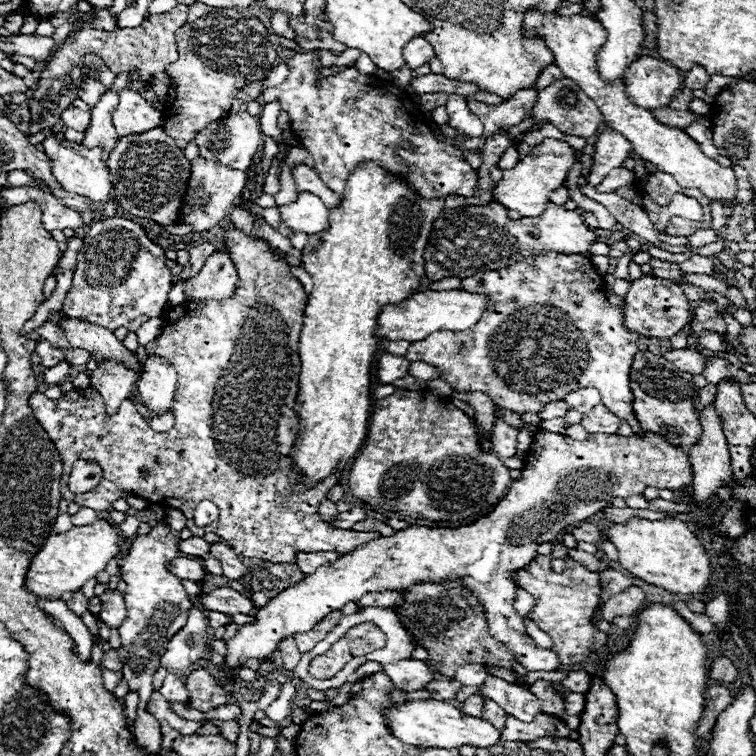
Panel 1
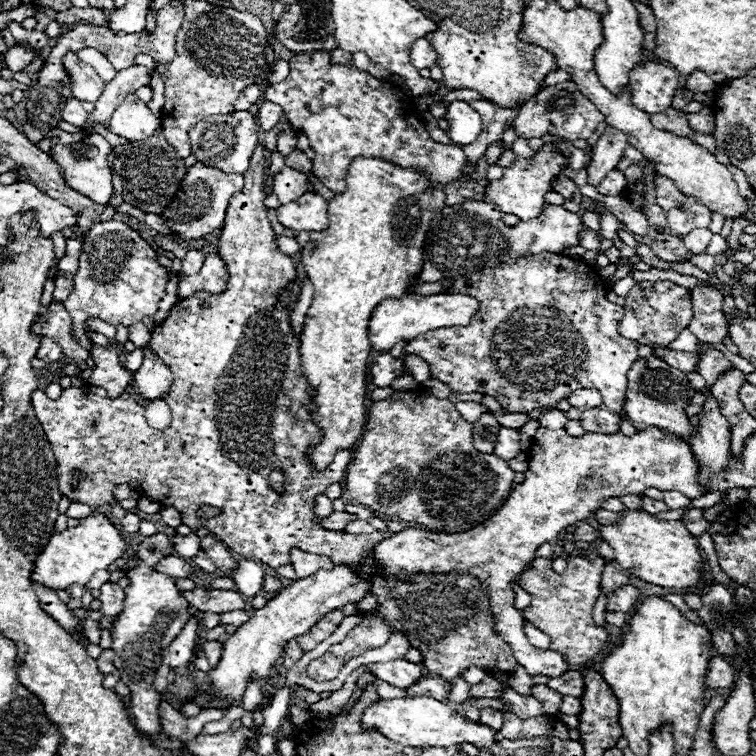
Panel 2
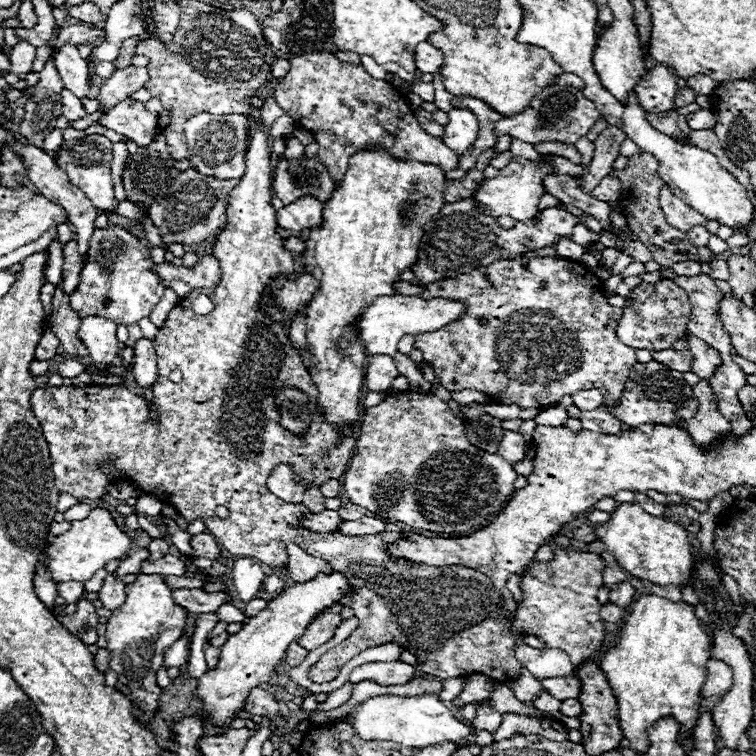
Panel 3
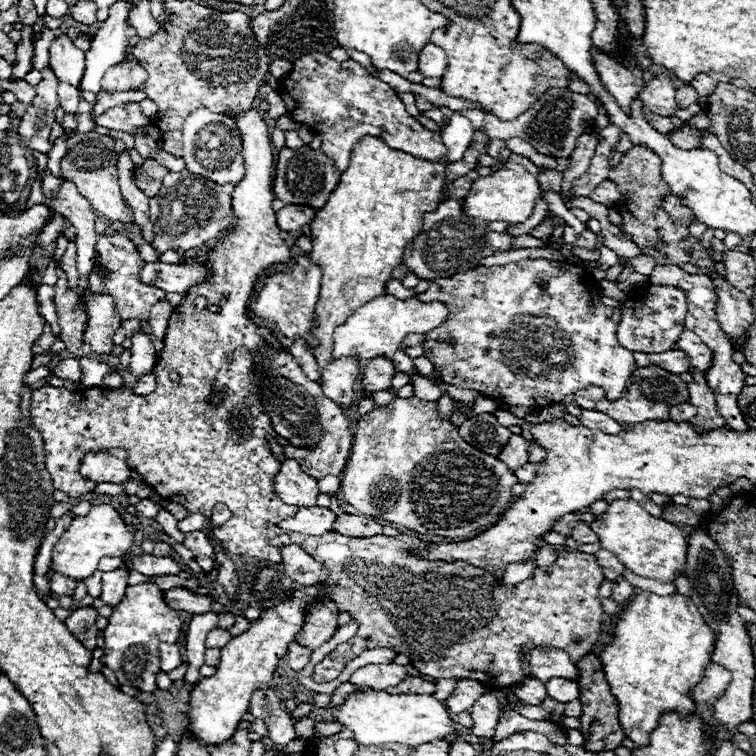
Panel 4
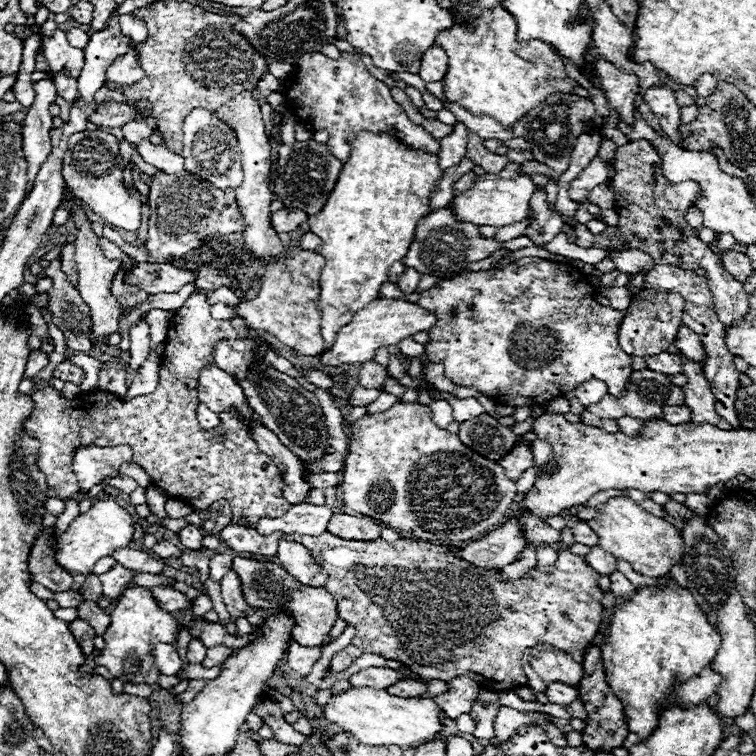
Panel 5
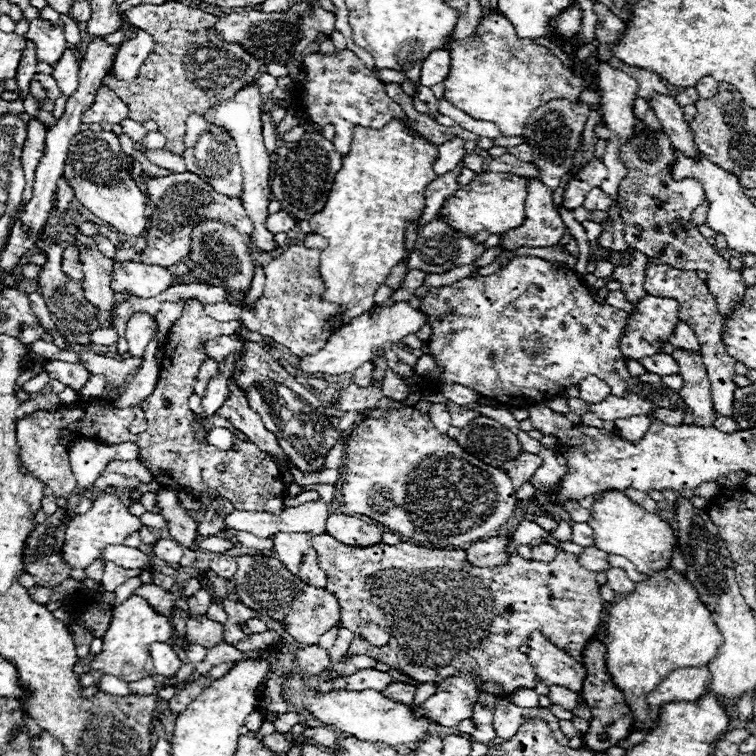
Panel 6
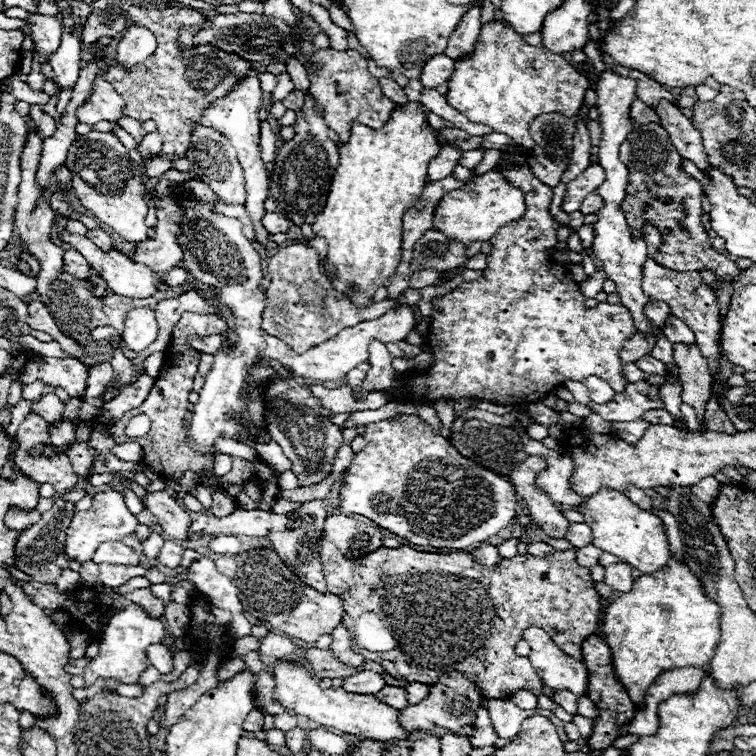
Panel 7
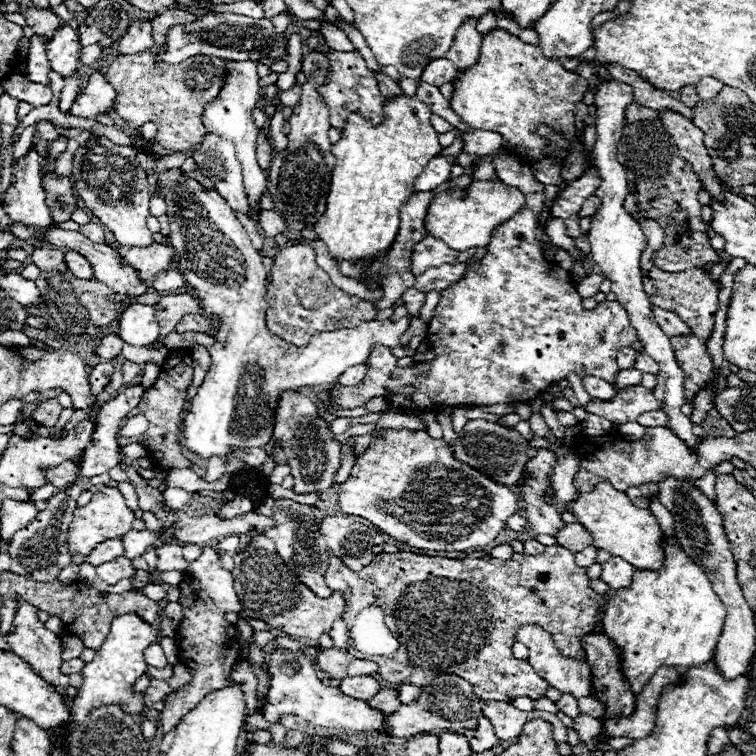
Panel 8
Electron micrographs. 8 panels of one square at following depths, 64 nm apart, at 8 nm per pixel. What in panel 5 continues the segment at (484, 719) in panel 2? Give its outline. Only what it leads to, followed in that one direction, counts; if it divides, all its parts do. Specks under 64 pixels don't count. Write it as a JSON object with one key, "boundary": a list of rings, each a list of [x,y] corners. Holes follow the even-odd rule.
{"boundary":[[[482,690],[482,694],[476,698],[470,710],[470,716],[476,724],[476,730],[474,730],[476,738],[486,738],[486,740],[494,738],[494,720],[498,714],[498,706],[500,706],[498,692]]]}

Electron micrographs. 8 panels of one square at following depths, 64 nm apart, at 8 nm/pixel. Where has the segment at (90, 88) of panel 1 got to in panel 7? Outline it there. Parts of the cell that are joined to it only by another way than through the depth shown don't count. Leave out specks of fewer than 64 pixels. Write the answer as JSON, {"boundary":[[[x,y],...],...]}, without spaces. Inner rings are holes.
{"boundary":[[[30,14],[28,16],[28,28],[30,38],[34,40],[34,46],[42,58],[48,60],[48,56],[58,50],[62,40],[62,22],[54,16],[42,16],[42,14]]]}

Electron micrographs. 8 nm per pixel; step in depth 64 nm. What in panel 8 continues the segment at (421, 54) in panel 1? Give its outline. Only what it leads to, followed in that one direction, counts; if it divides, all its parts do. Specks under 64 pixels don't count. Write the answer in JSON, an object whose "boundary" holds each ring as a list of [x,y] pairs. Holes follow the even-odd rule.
{"boundary":[[[438,58],[430,62],[430,66],[426,66],[420,80],[432,86],[442,86],[446,82],[452,82],[454,76],[456,76],[456,66],[448,58]]]}

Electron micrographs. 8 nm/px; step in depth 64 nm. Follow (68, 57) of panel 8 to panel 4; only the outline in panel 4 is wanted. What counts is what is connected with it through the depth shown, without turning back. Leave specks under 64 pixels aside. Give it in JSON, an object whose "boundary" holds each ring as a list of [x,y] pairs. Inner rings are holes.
{"boundary":[[[60,82],[58,84],[58,96],[60,96],[60,106],[64,112],[68,114],[78,114],[78,100],[80,100],[80,92],[70,86],[68,82]]]}

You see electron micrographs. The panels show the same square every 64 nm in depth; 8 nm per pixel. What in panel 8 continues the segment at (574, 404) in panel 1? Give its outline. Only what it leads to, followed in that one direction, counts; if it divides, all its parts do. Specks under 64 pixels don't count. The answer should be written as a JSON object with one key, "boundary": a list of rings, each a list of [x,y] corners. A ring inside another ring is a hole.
{"boundary":[[[586,376],[582,378],[582,384],[586,388],[586,392],[594,398],[594,400],[610,400],[616,394],[616,388],[612,384],[608,384],[602,378],[594,378],[594,376]]]}

